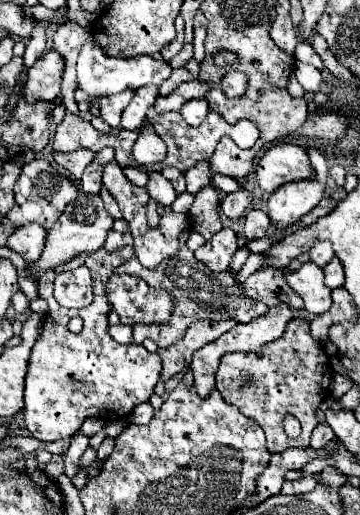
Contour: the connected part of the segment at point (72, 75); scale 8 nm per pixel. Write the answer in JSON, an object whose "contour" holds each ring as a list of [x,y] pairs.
{"contour":[[[64,22],[54,32],[54,50],[64,58],[64,76],[62,76],[62,98],[64,106],[70,112],[78,112],[78,104],[74,100],[76,92],[76,58],[82,44],[88,38],[88,30],[78,26],[76,22]]]}

